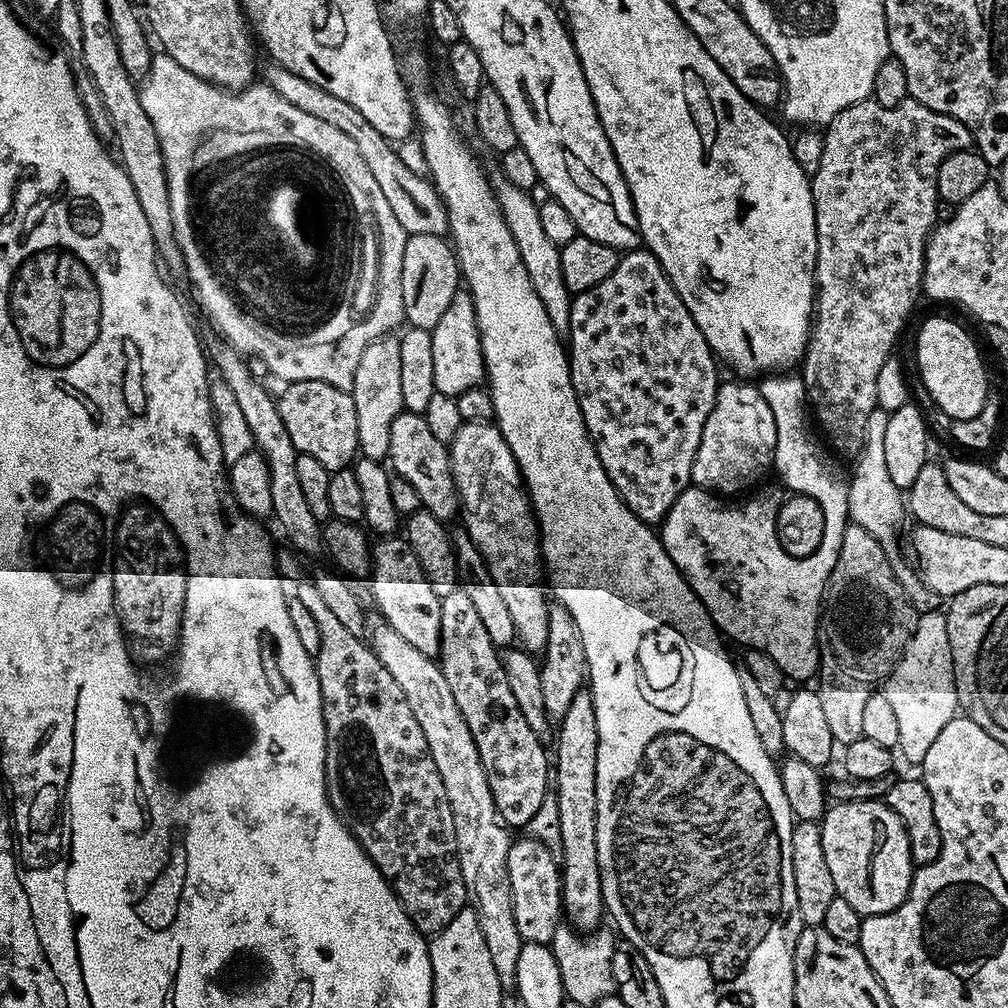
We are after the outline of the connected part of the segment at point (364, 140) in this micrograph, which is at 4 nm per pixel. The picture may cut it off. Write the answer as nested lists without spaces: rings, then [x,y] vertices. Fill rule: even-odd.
[[[272,62],[269,65],[265,72],[263,69],[263,83],[272,87],[282,98],[286,98],[290,106],[298,106],[298,110],[302,110],[303,113],[312,114],[322,122],[330,122],[330,126],[342,130],[342,134],[346,134],[346,138],[350,138],[350,142],[358,146],[366,166],[370,166],[370,174],[374,174],[383,196],[386,197],[386,206],[394,210],[394,218],[398,218],[398,222],[409,236],[444,236],[448,232],[448,207],[444,205],[444,199],[438,194],[435,184],[427,175],[419,176],[418,173],[412,172],[411,166],[392,149],[395,148],[393,141],[378,134],[378,130],[374,130],[374,126],[370,126],[370,122],[366,122],[365,116],[356,107],[350,106],[350,102],[314,86],[314,82],[306,82],[306,78],[298,78],[298,74],[286,70],[280,64]]]

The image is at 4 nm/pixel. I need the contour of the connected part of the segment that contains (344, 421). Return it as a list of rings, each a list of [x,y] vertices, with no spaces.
[[[294,381],[283,385],[284,393],[276,400],[278,414],[282,414],[282,422],[290,434],[290,442],[294,442],[297,453],[301,456],[315,458],[326,466],[328,472],[334,473],[349,467],[357,459],[358,446],[358,410],[354,410],[354,398],[351,392],[343,392],[329,382]]]

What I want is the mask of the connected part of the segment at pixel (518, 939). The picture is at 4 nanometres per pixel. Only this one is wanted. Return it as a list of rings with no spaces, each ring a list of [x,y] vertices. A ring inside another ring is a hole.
[[[377,622],[371,625],[370,647],[373,654],[390,670],[394,682],[402,686],[402,694],[406,694],[406,702],[410,702],[410,710],[422,726],[422,734],[426,734],[426,746],[430,746],[430,756],[434,758],[434,766],[438,766],[438,774],[442,778],[442,786],[446,786],[446,798],[450,798],[450,814],[454,814],[454,834],[456,835],[456,857],[462,870],[462,882],[468,891],[471,907],[478,914],[478,926],[482,926],[482,935],[486,938],[486,946],[490,949],[490,958],[494,961],[494,970],[498,970],[501,985],[512,986],[516,982],[518,970],[518,954],[526,950],[522,937],[518,934],[518,922],[514,918],[514,898],[508,877],[508,851],[513,842],[509,829],[502,823],[496,812],[494,798],[490,794],[490,782],[486,778],[486,770],[482,766],[482,758],[478,754],[478,746],[474,746],[474,738],[458,710],[458,702],[454,702],[454,694],[446,683],[439,663],[433,657],[422,654],[422,650],[414,650],[398,630],[389,624]]]

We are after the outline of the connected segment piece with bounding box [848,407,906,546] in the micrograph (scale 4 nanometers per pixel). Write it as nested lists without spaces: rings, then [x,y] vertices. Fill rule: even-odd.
[[[876,407],[870,414],[870,422],[866,422],[866,442],[864,450],[859,456],[855,457],[854,464],[856,469],[853,470],[852,476],[848,480],[848,519],[853,524],[862,526],[862,530],[870,530],[874,538],[885,546],[891,546],[896,540],[896,531],[900,528],[904,516],[906,520],[906,500],[902,495],[902,490],[894,486],[893,479],[886,467],[886,457],[884,456],[884,436],[886,435],[886,422],[888,413],[883,409]]]

